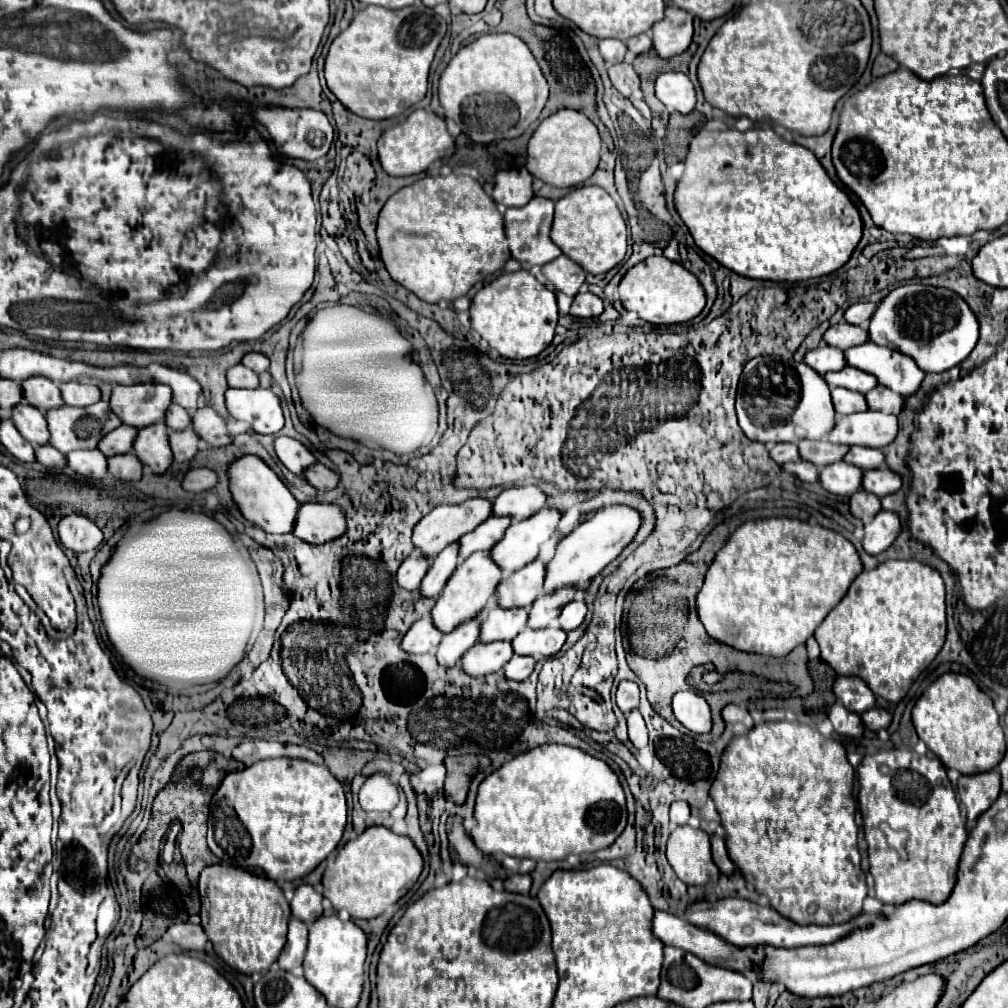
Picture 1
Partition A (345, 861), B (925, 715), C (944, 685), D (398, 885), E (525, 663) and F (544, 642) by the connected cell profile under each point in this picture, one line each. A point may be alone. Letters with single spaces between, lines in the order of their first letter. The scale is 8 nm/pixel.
A D
B C
E
F

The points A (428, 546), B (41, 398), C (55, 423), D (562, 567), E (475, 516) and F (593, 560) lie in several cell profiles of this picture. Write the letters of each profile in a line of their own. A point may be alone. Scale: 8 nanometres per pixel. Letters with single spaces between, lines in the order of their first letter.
A E
B
C
D F

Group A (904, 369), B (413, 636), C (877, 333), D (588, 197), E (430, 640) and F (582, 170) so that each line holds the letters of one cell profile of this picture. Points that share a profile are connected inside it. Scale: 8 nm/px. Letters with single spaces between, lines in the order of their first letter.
A
B E
C
D
F

